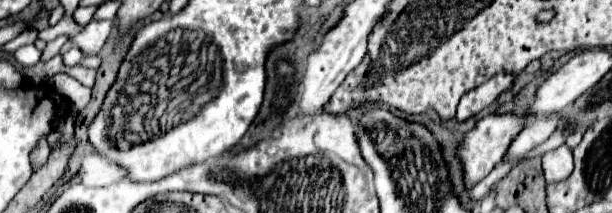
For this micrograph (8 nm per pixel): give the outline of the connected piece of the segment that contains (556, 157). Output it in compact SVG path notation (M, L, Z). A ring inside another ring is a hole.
M562 145L556 151L550 151L542 157L542 169L546 183L558 183L572 173L572 151Z

